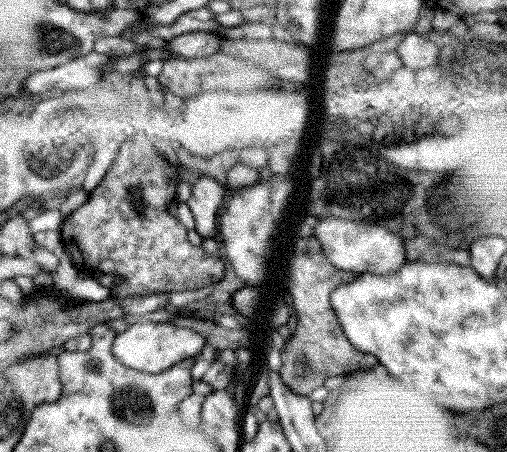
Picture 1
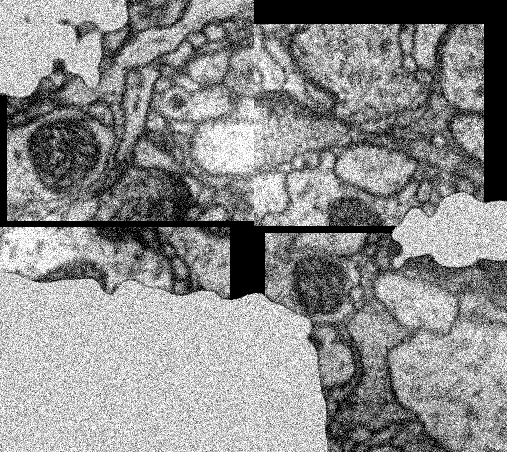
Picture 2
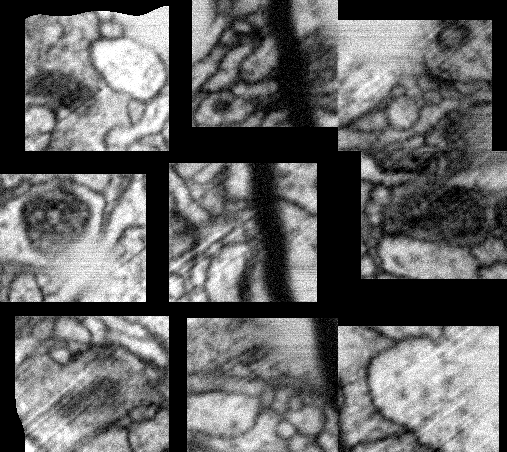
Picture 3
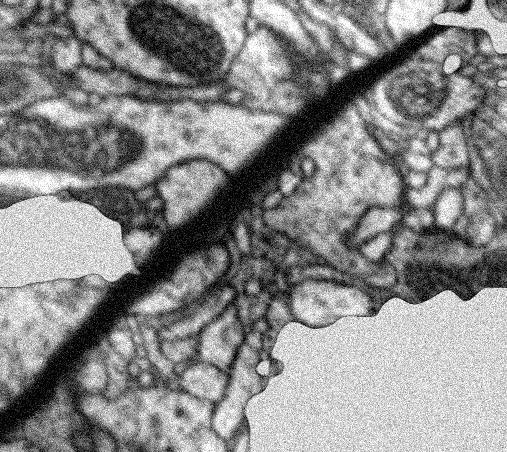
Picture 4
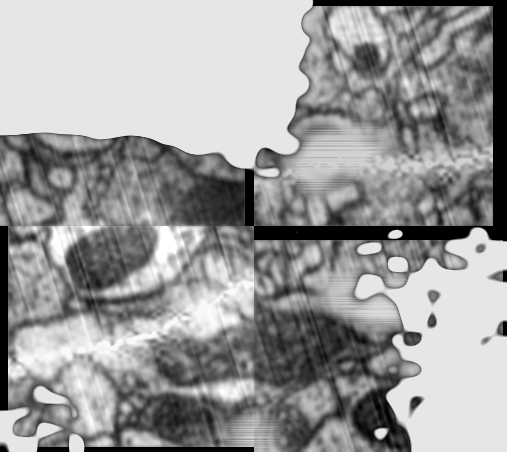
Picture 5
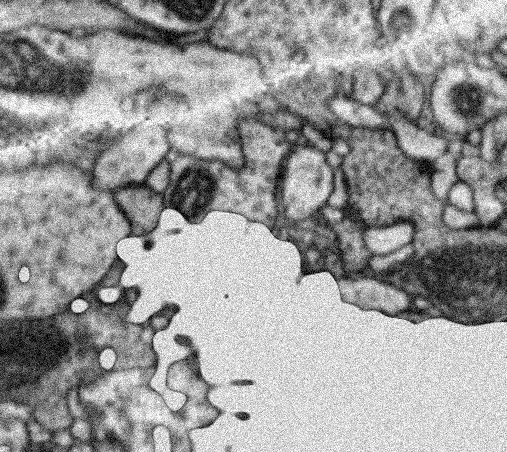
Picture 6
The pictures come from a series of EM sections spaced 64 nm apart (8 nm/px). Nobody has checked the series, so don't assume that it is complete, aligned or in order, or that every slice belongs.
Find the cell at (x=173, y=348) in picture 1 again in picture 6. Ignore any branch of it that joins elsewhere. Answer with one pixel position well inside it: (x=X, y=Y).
(x=352, y=297)

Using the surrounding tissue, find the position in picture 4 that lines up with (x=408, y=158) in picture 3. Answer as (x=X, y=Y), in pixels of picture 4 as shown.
(x=115, y=156)

